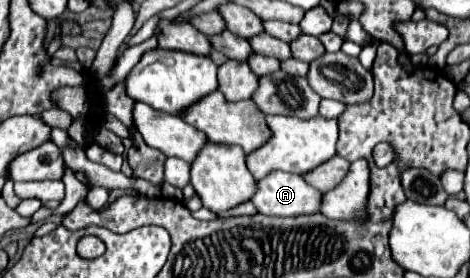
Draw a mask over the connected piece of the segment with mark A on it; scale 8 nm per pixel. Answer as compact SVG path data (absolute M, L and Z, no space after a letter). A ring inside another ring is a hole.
M271 172L257 182L259 190L251 198L259 214L265 216L303 216L321 212L323 194L309 186L301 176L289 172Z

